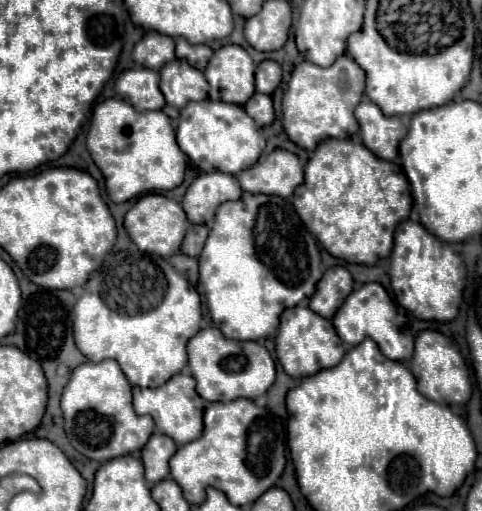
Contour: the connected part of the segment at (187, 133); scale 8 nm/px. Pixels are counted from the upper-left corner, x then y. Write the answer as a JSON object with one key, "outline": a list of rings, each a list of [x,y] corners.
{"outline":[[[212,100],[188,102],[186,108],[180,110],[176,142],[202,172],[222,170],[226,174],[236,174],[254,166],[266,144],[266,140],[258,134],[254,120],[242,110],[242,106]]]}

